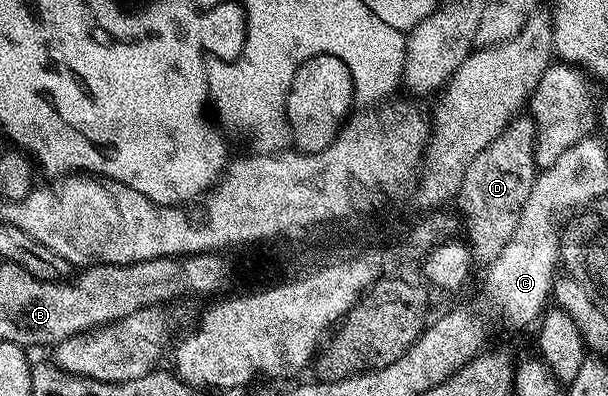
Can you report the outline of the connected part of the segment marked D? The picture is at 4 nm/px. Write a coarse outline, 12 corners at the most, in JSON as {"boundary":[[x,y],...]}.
{"boundary":[[517,116],[470,160],[467,245],[491,264],[536,180],[537,124]]}

